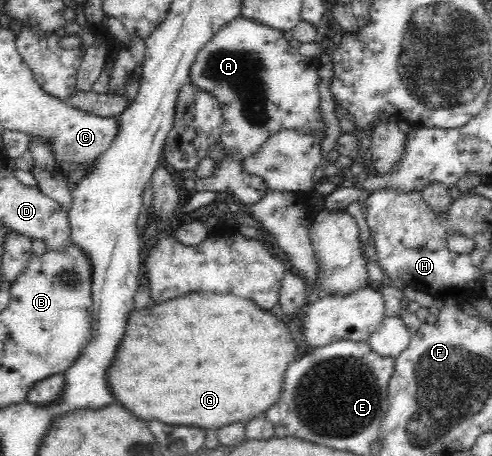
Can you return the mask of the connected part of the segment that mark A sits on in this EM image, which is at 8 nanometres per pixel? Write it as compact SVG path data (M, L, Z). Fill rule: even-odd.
M241 16L221 27L221 30L201 48L189 67L188 81L219 101L223 114L220 143L224 145L226 155L231 155L231 159L243 162L258 154L269 136L290 129L303 133L311 131L325 137L326 126L321 117L318 84L305 84L307 80L315 80L307 76L311 59L291 47L280 30Z

